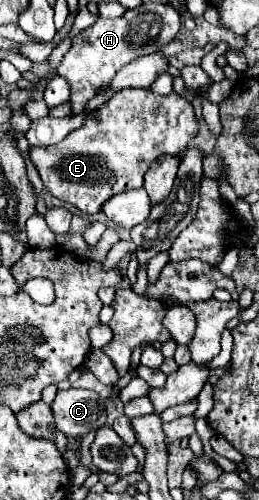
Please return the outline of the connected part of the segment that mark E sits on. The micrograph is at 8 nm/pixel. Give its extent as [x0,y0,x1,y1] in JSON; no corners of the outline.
[30,88,200,214]

